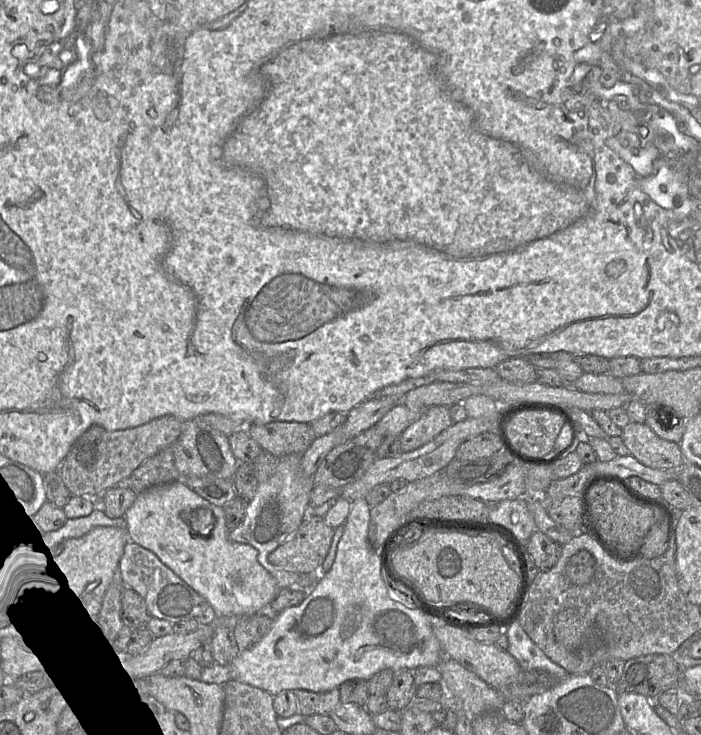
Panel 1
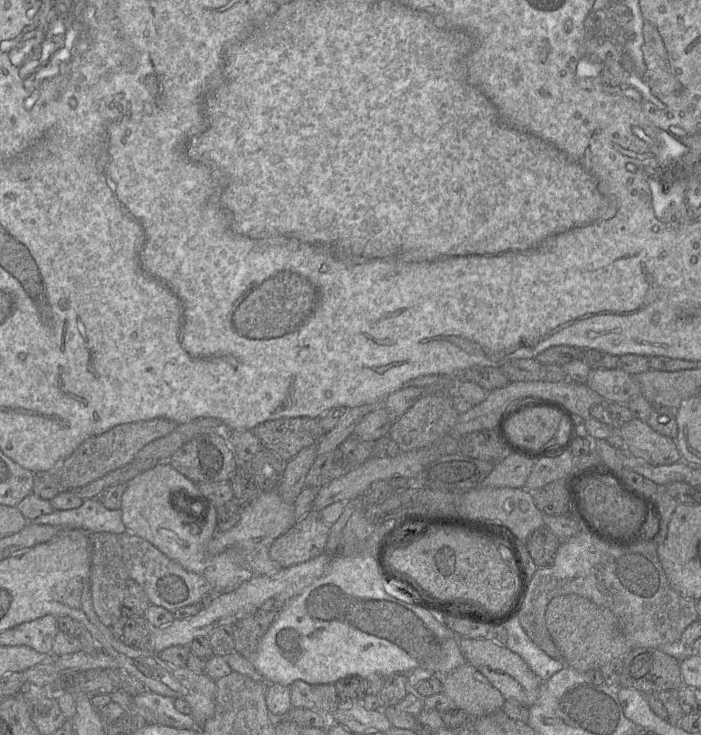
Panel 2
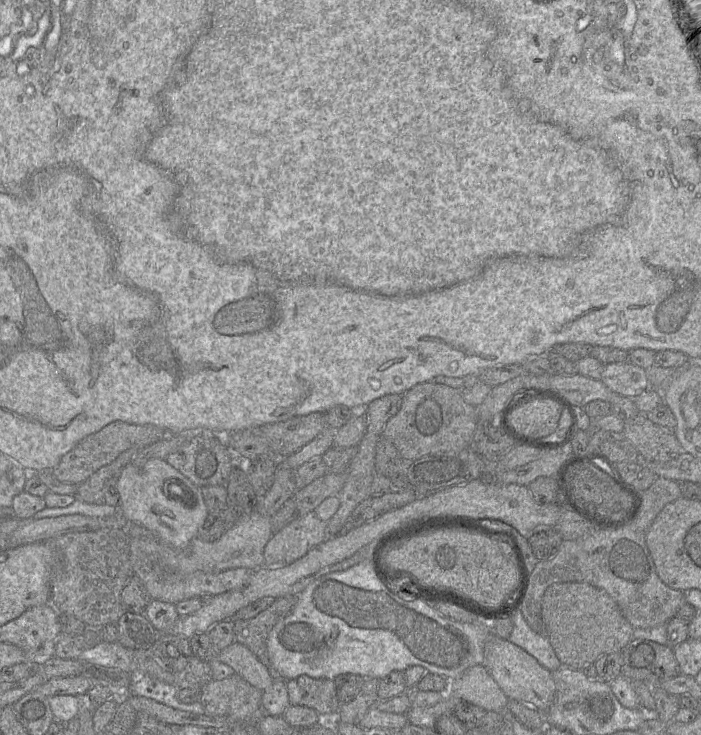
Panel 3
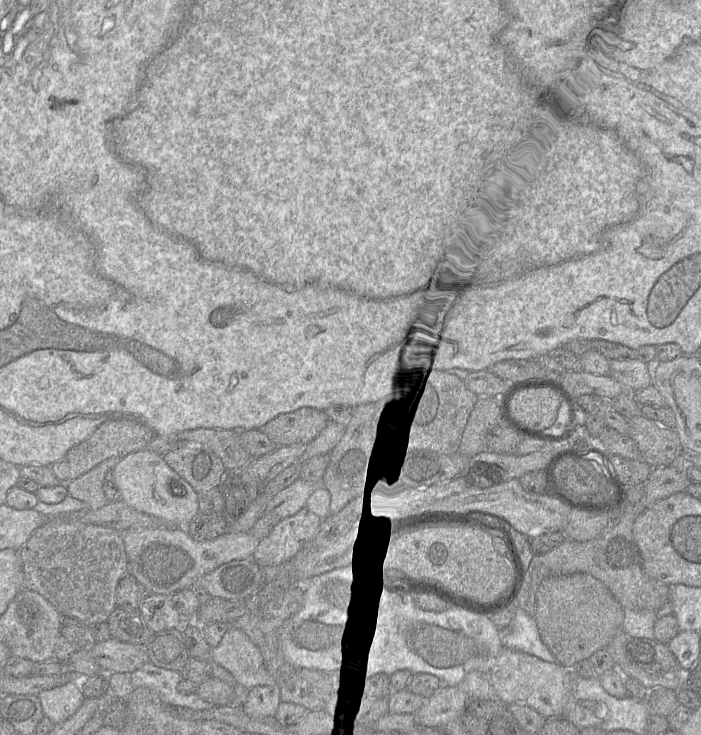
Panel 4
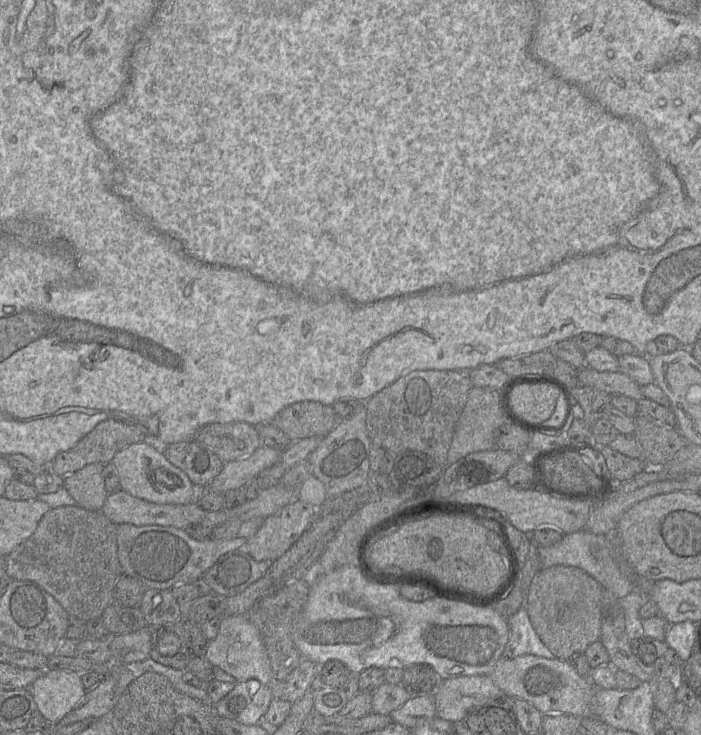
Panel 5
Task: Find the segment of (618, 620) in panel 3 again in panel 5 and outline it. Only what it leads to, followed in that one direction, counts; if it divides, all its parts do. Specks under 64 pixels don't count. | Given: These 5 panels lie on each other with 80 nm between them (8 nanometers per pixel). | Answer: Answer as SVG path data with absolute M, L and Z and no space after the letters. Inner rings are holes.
M555 565L538 571L529 586L525 608L545 646L556 658L567 661L600 640L602 586L584 570Z

